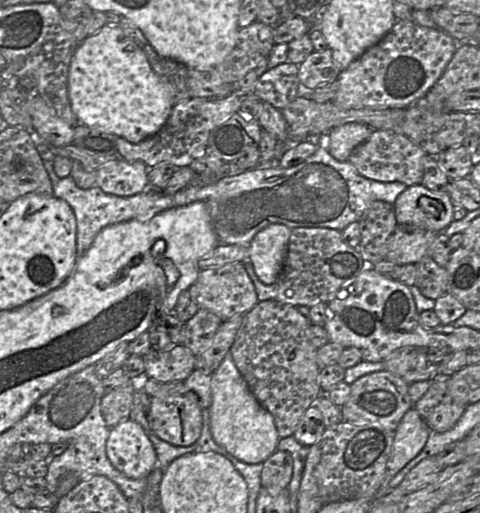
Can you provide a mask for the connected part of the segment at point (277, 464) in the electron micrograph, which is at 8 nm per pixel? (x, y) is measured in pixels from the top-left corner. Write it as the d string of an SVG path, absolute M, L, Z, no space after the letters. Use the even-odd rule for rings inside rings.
M276 449L263 463L261 487L278 493L288 487L293 471L293 460L286 451Z

